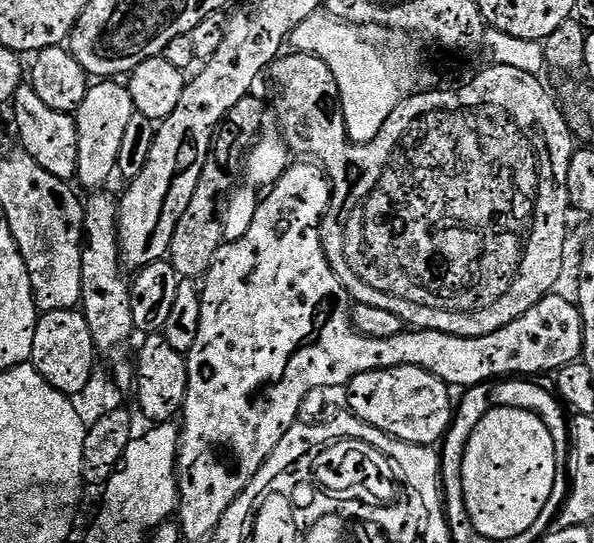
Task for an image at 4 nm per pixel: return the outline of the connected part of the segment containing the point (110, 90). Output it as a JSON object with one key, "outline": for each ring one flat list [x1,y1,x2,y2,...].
{"outline":[[110,79,91,84,74,117,78,131,77,180,90,189,88,191,103,188,103,184,112,175,115,176,122,139,130,123,130,117,136,111,129,88,125,84,118,84,122,83]]}

